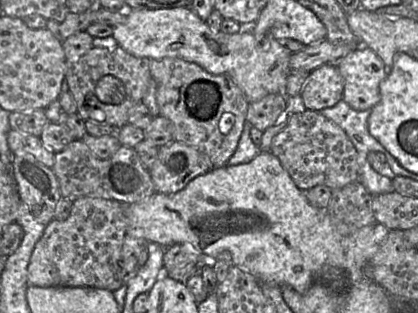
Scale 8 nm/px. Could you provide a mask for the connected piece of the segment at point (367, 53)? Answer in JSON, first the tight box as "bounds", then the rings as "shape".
{"bounds":[336,46,388,111],"shape":[[[358,46],[336,64],[344,78],[343,100],[357,111],[371,110],[380,101],[380,84],[388,74],[382,60],[371,49]]]}

